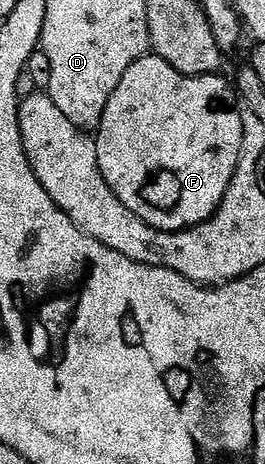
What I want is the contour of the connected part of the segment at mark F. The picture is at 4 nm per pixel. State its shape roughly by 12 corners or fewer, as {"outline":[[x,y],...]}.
{"outline":[[146,54],[95,132],[159,231],[204,224],[245,137],[236,87]]}

